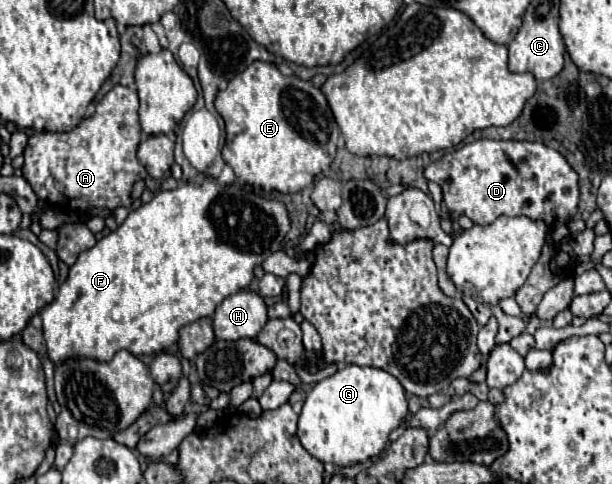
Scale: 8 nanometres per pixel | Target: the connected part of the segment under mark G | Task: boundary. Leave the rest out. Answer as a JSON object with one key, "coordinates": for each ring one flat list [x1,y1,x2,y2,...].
{"coordinates":[[349,364,307,392,299,414,297,436,303,448,323,464,353,466,377,456,385,448,389,432,397,428,405,416,407,396,397,378,379,368]]}

